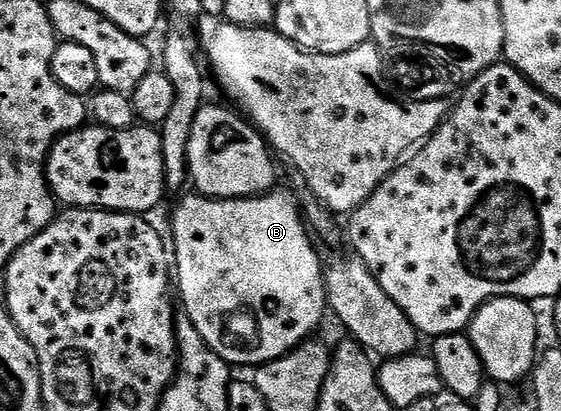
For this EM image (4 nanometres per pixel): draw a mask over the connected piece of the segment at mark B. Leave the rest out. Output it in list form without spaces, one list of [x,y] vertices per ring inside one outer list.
[[[276,188],[267,194],[251,198],[205,198],[202,194],[192,192],[189,193],[189,198],[184,198],[177,204],[176,211],[172,214],[172,238],[170,234],[170,242],[174,247],[174,278],[178,283],[178,298],[179,301],[180,298],[184,301],[183,313],[188,315],[194,328],[198,328],[202,340],[206,340],[210,349],[223,362],[227,362],[233,367],[249,366],[249,368],[255,368],[265,362],[281,358],[283,354],[290,353],[295,346],[315,335],[312,333],[315,332],[316,325],[323,320],[324,310],[326,314],[325,267],[320,267],[320,258],[316,255],[315,248],[312,247],[313,239],[310,237],[310,230],[302,217],[300,203],[290,189],[280,189]]]

